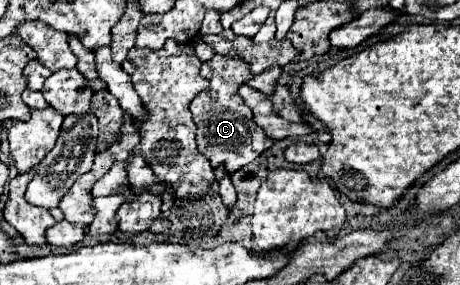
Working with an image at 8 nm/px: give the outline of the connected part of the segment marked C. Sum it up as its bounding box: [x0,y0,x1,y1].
[190,54,268,174]

